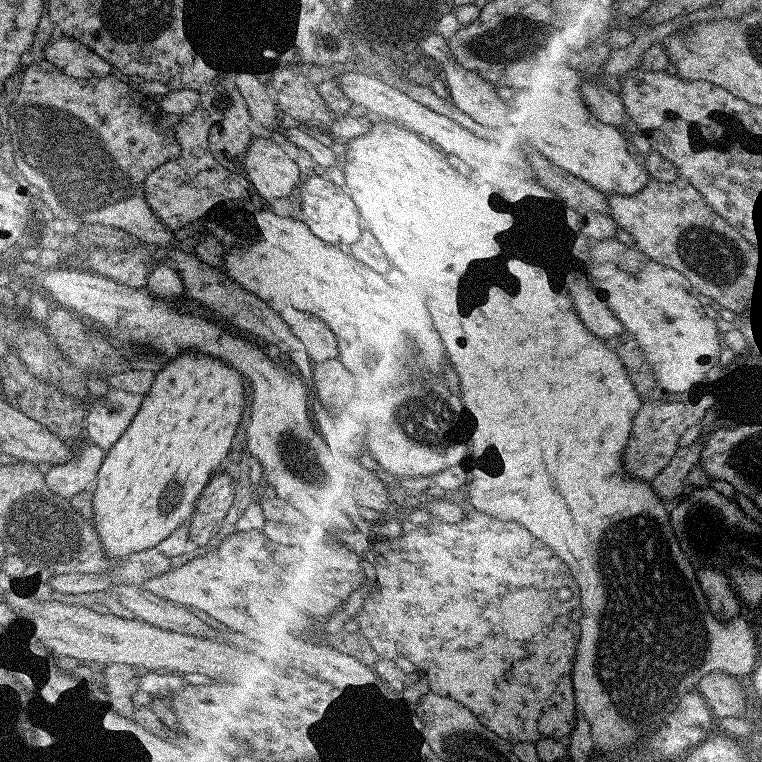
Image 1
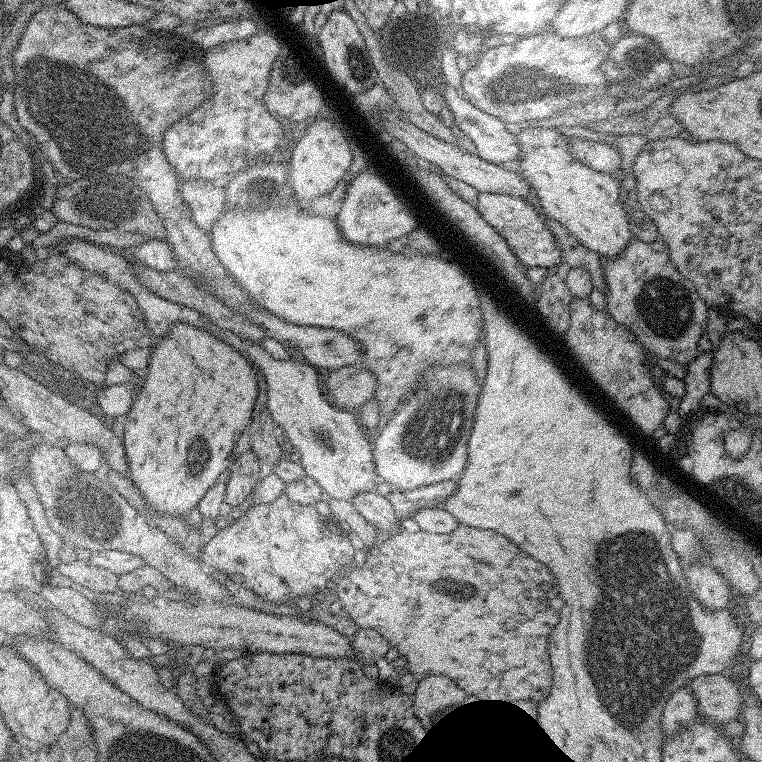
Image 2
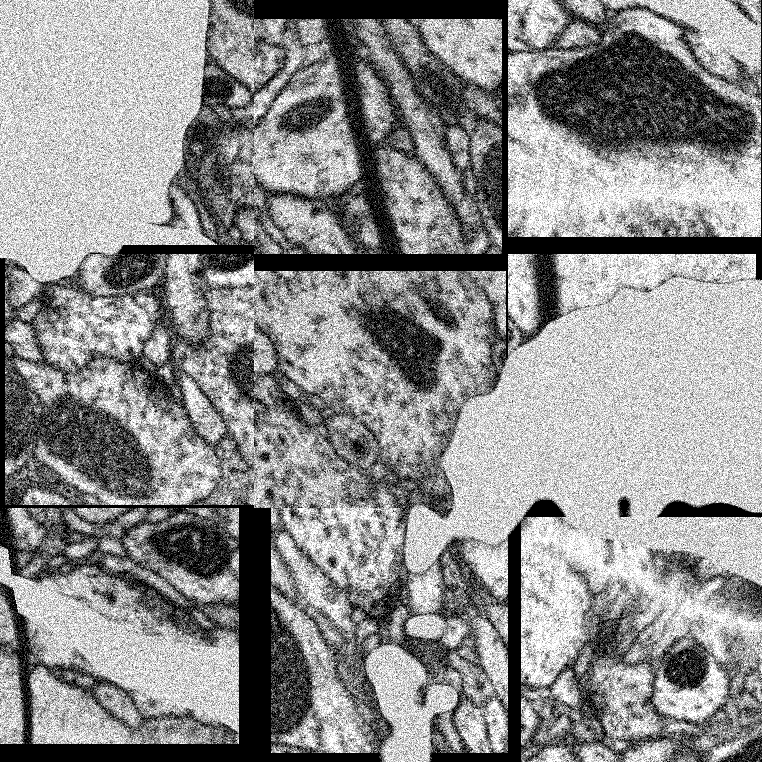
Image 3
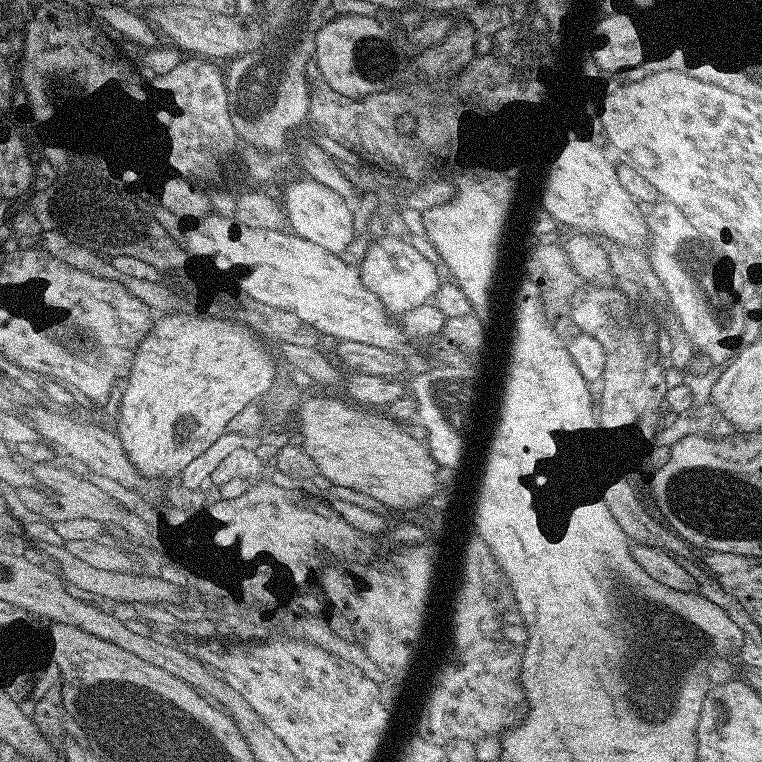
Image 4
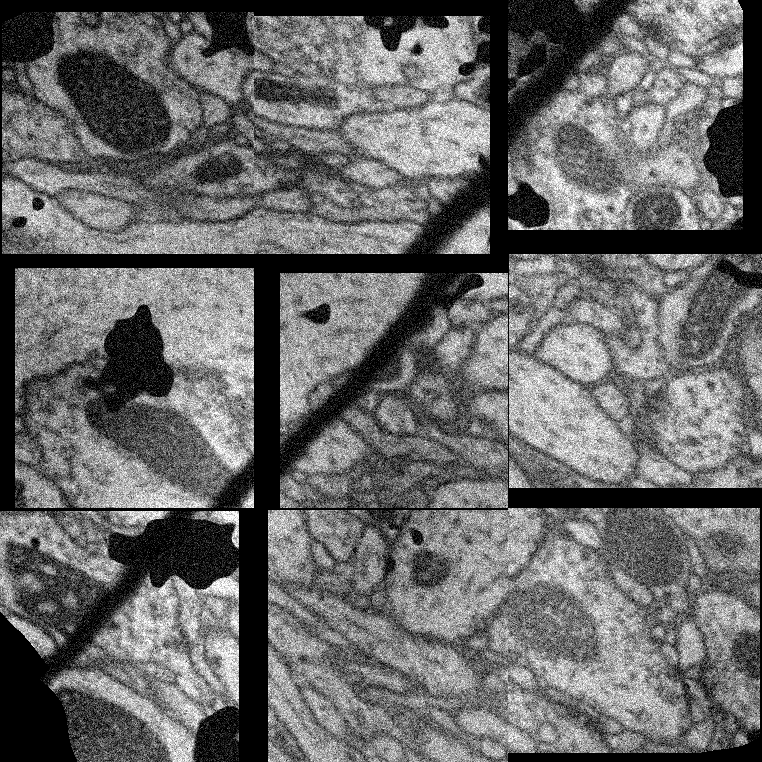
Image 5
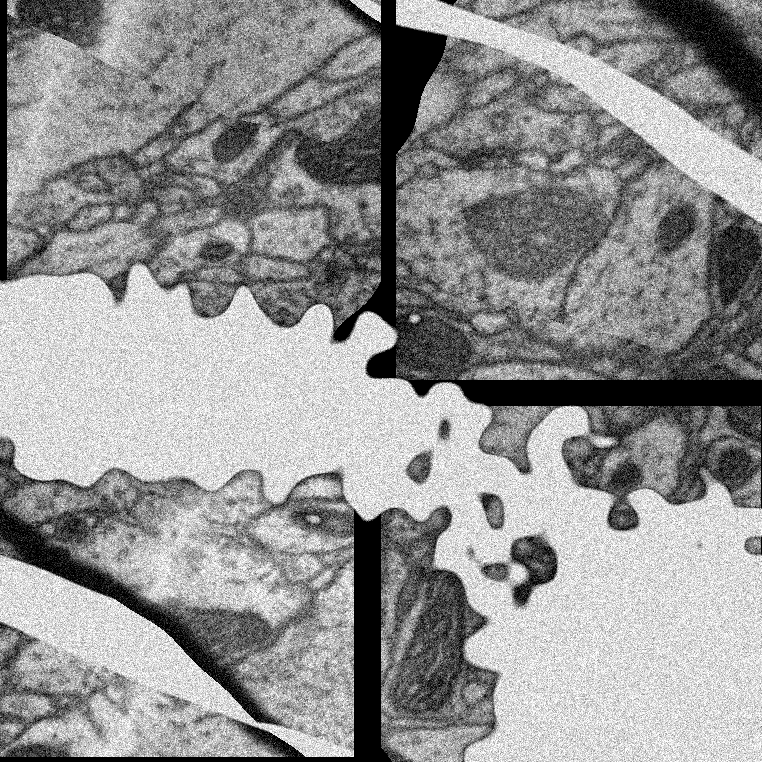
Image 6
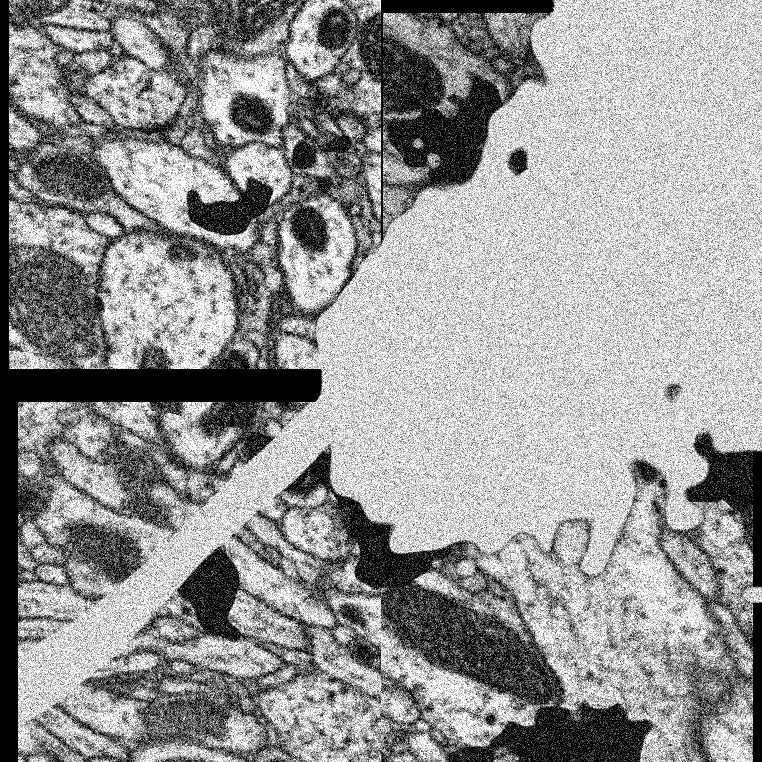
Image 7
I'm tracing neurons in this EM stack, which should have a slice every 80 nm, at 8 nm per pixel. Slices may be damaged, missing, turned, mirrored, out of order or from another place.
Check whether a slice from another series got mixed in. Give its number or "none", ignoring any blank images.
none

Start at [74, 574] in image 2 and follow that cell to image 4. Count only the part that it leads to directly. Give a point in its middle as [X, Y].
[99, 557]

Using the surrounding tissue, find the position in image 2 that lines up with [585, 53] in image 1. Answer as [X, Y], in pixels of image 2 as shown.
[593, 117]

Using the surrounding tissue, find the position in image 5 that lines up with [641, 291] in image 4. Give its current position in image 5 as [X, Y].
[329, 152]

